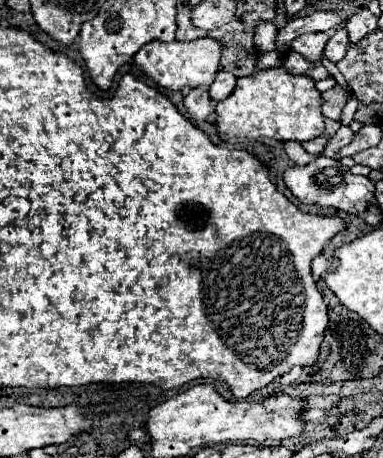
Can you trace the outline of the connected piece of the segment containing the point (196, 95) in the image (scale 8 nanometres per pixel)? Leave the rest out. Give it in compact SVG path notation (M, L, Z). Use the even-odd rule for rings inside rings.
M194 88L184 96L184 108L192 120L206 120L214 112L214 102L206 90Z

